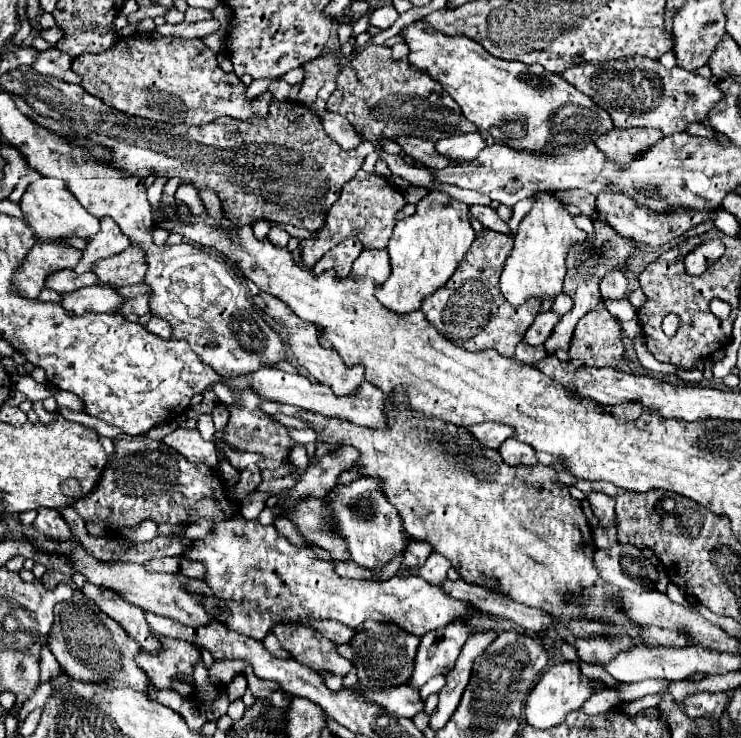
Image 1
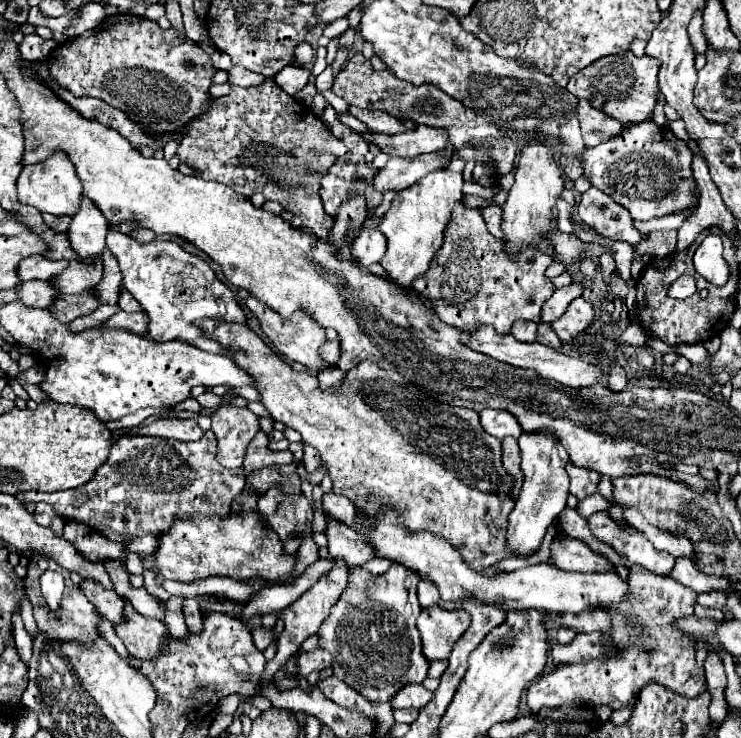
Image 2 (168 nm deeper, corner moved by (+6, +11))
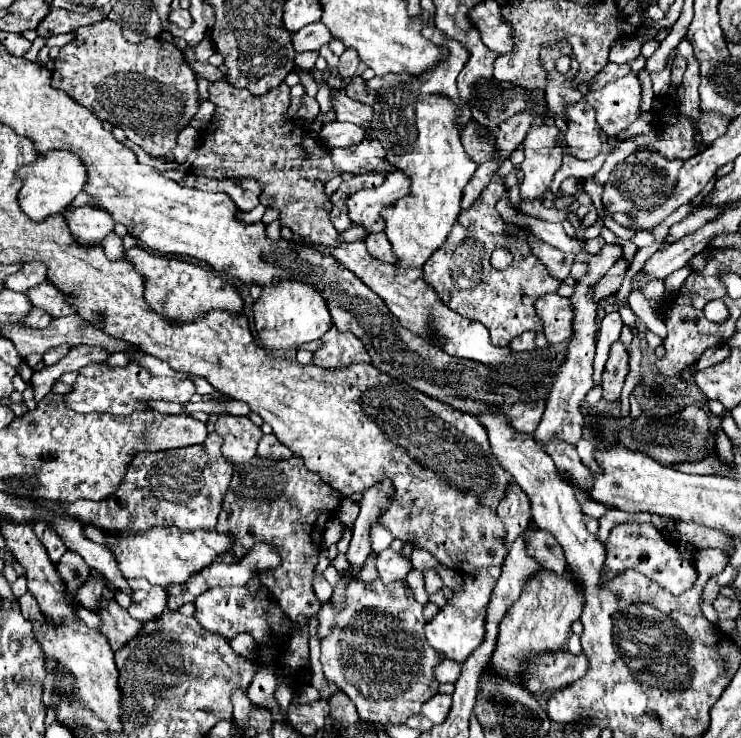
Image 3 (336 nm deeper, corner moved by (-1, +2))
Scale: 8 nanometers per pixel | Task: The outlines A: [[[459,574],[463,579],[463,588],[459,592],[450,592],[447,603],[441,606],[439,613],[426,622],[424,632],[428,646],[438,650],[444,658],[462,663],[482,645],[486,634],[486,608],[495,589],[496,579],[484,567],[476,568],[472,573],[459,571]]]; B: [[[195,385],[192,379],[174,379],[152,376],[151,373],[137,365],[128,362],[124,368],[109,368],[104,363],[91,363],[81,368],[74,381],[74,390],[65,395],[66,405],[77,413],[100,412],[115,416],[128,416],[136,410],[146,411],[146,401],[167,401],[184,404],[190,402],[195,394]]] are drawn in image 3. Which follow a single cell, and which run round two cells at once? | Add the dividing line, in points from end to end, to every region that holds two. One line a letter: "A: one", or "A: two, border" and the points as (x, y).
A: one
B: one

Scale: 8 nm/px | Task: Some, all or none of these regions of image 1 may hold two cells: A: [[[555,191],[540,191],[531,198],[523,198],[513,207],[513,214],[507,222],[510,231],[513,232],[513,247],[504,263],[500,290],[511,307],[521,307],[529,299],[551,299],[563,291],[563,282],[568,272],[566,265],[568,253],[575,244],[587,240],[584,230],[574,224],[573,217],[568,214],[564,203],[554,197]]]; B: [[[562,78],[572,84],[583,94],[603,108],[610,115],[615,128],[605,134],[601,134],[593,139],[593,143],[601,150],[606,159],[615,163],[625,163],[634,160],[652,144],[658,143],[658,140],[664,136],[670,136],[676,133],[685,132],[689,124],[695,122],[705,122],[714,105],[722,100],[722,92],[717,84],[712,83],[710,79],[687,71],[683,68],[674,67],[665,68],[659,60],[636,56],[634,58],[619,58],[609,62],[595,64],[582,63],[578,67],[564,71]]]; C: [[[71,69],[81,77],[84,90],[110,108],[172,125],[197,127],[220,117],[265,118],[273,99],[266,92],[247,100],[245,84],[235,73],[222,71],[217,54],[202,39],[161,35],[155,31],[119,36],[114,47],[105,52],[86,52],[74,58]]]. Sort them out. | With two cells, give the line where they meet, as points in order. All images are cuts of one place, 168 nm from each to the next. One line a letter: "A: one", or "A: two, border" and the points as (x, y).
A: two, border (532, 198), (532, 203), (518, 223), (515, 233)
B: two, border (615, 127), (653, 127), (664, 135)
C: one

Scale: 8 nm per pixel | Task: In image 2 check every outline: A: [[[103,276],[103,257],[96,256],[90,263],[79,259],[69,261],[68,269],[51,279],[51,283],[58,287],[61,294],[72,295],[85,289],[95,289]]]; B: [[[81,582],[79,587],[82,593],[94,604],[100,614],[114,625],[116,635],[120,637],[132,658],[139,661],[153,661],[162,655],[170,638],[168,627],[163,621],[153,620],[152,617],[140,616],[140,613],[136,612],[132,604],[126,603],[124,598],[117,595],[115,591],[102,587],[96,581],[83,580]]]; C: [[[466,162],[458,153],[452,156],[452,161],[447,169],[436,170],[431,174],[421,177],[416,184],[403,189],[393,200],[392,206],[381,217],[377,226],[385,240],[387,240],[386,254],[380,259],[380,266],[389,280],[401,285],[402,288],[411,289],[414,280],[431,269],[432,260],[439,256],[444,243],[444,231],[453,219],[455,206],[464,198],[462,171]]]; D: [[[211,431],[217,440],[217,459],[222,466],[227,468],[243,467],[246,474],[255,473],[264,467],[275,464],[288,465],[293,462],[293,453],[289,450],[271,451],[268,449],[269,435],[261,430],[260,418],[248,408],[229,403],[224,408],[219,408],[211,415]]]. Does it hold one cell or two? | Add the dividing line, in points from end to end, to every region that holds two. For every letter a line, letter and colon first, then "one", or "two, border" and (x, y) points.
A: one
B: two, border (126, 603), (123, 606), (126, 619), (123, 623), (114, 626)
C: one
D: two, border (261, 430), (247, 445), (242, 462), (243, 466)

